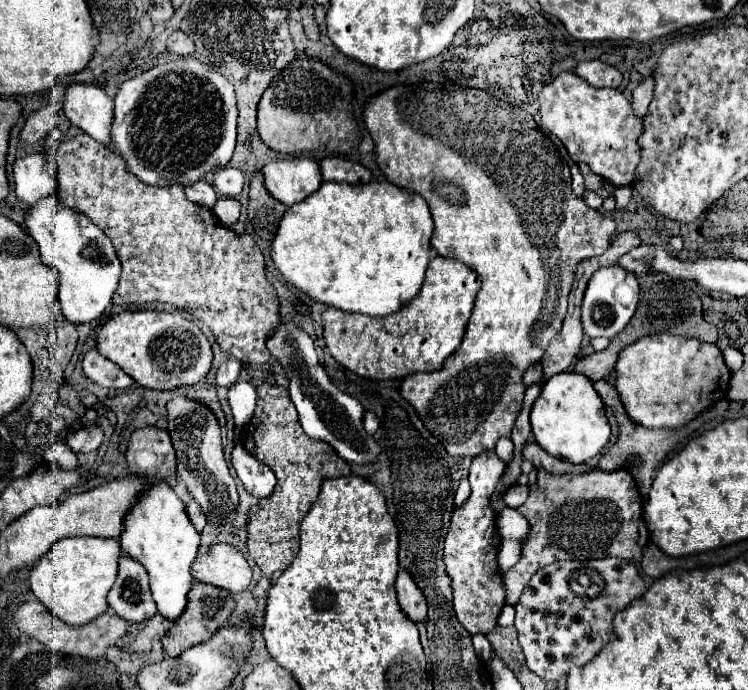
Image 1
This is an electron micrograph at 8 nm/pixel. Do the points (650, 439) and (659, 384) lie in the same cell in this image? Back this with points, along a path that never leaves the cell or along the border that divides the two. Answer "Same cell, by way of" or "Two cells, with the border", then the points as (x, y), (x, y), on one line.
Two cells, with the border (613, 383), (628, 416), (634, 422), (649, 429), (680, 429), (693, 419), (696, 419), (713, 403), (726, 397)

